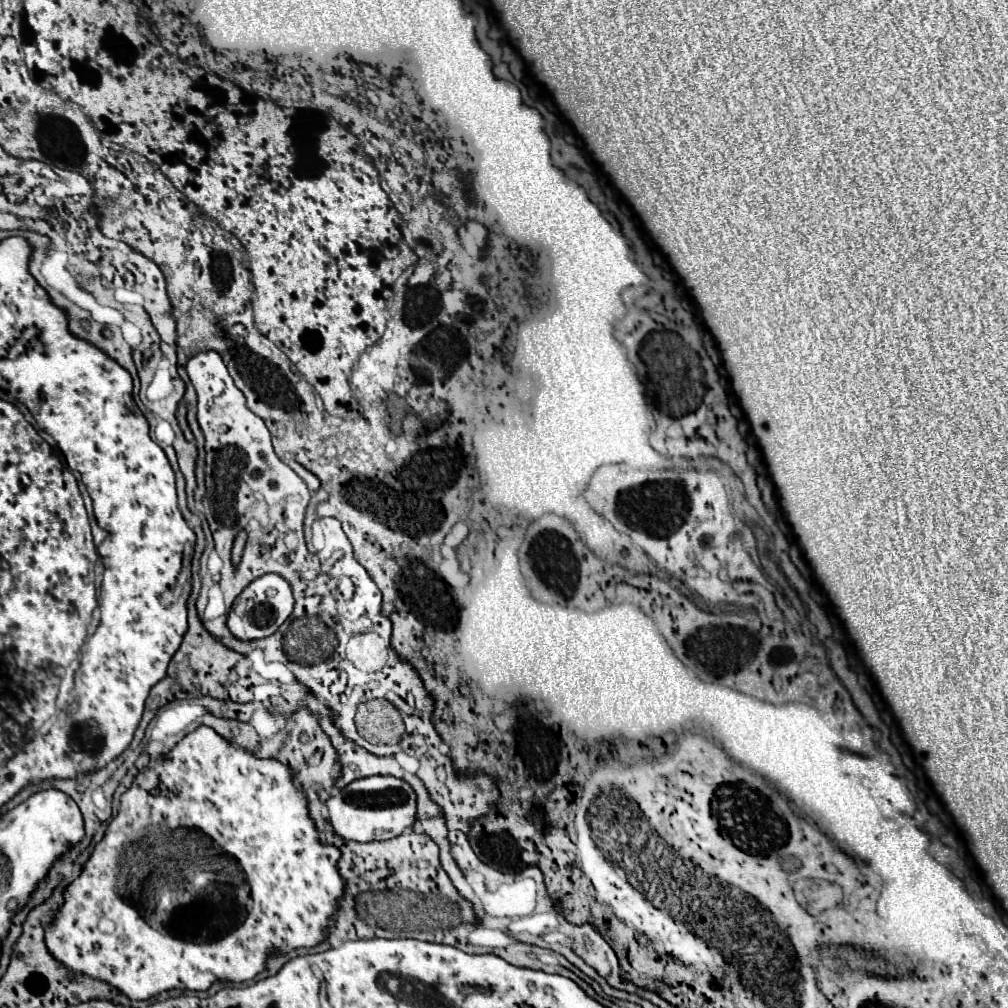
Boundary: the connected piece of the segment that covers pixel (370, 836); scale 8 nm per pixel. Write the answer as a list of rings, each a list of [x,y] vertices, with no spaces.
[[[392,775],[352,781],[340,793],[332,795],[326,807],[334,831],[350,841],[386,841],[402,835],[416,823],[416,793],[404,779]]]

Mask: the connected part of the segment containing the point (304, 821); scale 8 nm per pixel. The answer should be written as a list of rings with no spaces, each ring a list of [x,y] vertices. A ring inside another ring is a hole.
[[[200,725],[196,731],[178,741],[172,751],[150,761],[150,765],[136,775],[132,787],[122,795],[118,815],[106,827],[104,839],[94,847],[80,877],[64,889],[64,905],[44,927],[44,941],[50,955],[68,971],[104,981],[132,1001],[150,999],[168,989],[208,991],[216,981],[250,981],[266,969],[266,959],[272,951],[288,953],[298,947],[314,947],[328,937],[328,927],[336,921],[340,899],[346,891],[344,877],[336,867],[338,861],[340,849],[320,841],[316,823],[312,823],[310,817],[306,791],[294,781],[292,767],[288,767],[288,763],[274,757],[260,759],[250,751],[228,743],[228,739],[212,731],[212,727]],[[138,817],[150,817],[150,823],[166,825],[170,829],[196,827],[238,859],[252,889],[252,909],[238,929],[208,945],[180,941],[168,933],[158,933],[152,929],[134,907],[126,905],[118,897],[114,891],[118,855],[114,853],[118,853],[120,847],[134,837],[134,823]]]

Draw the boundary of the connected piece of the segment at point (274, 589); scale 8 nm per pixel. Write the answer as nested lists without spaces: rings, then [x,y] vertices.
[[[266,573],[258,579],[254,579],[234,601],[234,605],[228,613],[228,627],[242,641],[268,637],[278,631],[278,627],[292,615],[292,611],[294,611],[292,585],[278,573]]]

